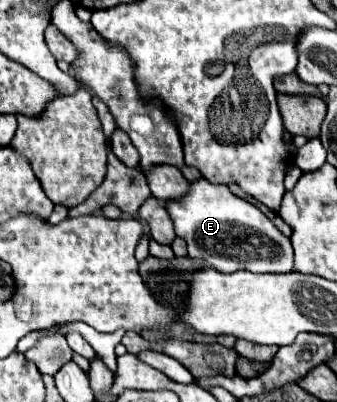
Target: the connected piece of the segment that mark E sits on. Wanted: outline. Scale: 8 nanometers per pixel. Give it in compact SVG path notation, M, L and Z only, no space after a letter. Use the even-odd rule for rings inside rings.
M199 177L191 181L185 197L177 197L165 203L165 209L175 225L177 237L187 241L189 257L205 259L213 269L221 273L233 273L239 269L247 269L253 273L287 273L293 271L293 249L289 237L281 235L281 231L251 203L239 199L229 191L227 185L213 185L207 179Z

